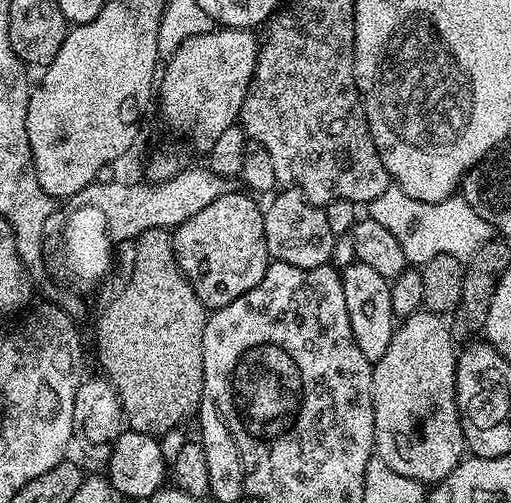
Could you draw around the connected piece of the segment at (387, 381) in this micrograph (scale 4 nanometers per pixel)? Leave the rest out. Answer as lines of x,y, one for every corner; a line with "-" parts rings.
420,310
412,316
404,316
398,321
393,338
389,342
389,350
381,359
374,361
371,369
371,397
373,398
373,418
375,419
375,452
378,459
405,478
418,480
424,486
434,486
445,479
465,456
465,441
463,438
463,421
459,418
459,407
455,397
455,362
457,359
457,344
451,334
448,321
435,312

